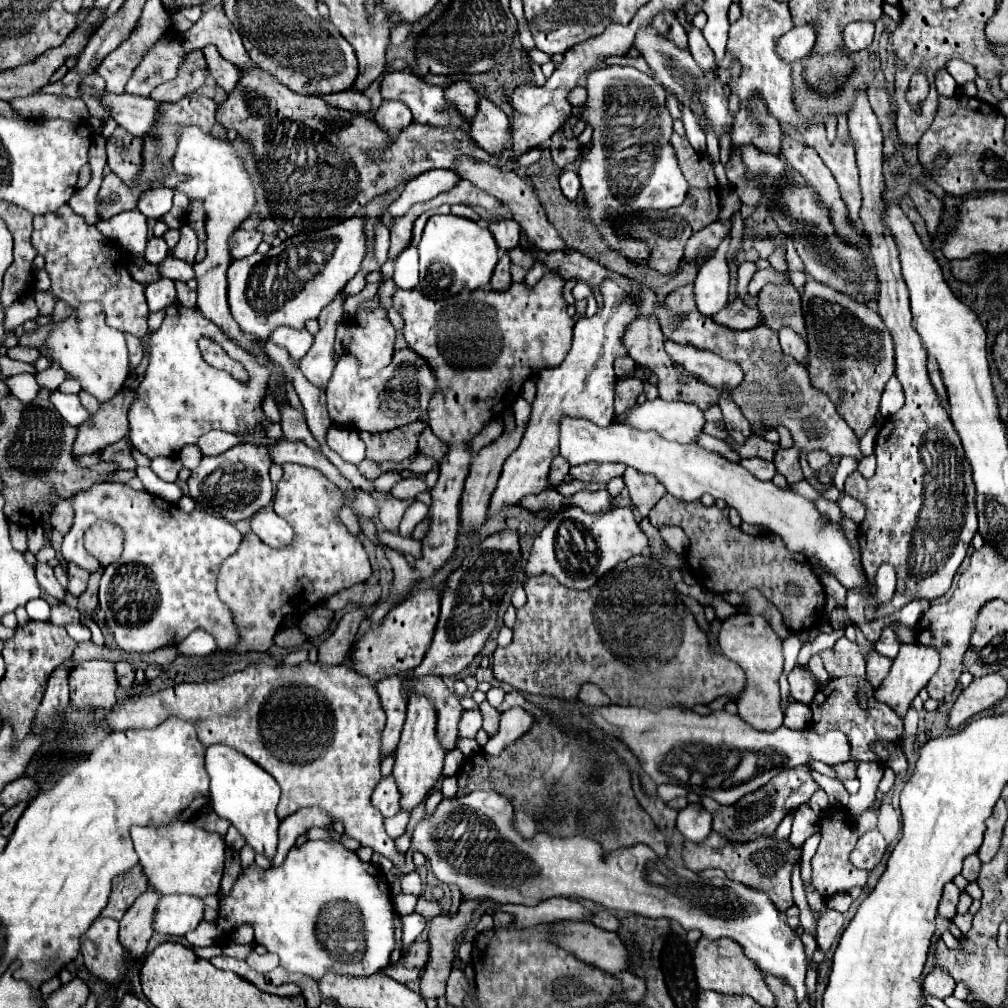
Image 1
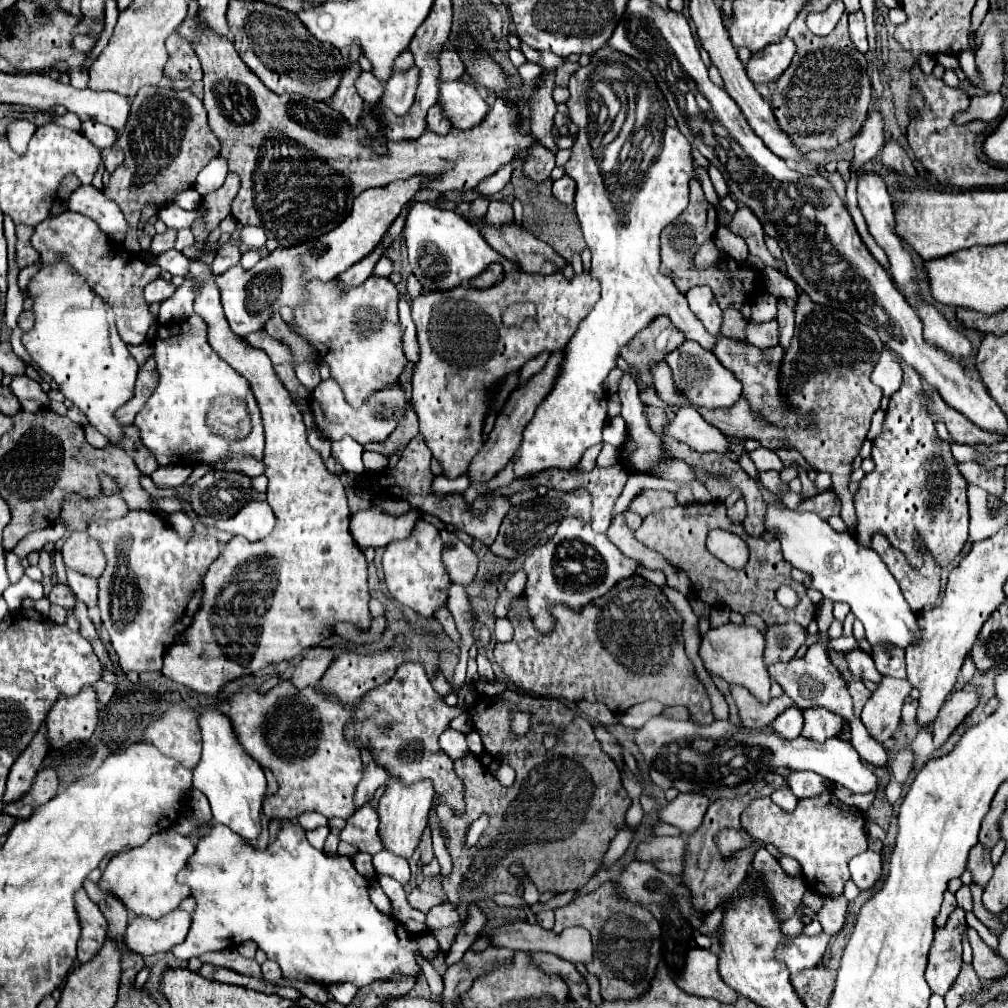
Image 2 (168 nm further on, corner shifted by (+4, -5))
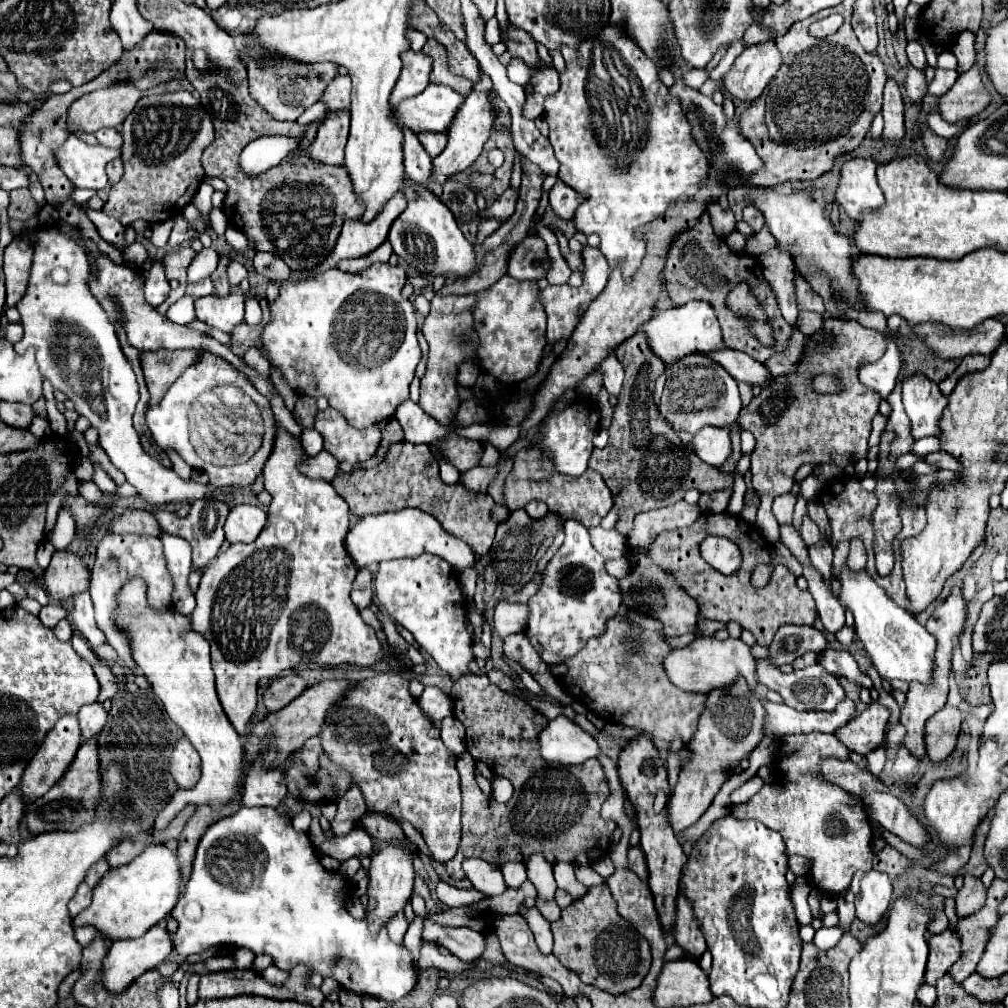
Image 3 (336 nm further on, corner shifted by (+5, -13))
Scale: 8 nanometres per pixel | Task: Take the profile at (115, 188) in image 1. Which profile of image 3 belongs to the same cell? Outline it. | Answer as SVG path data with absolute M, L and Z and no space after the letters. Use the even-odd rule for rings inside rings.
M189 91L161 93L139 99L135 109L123 121L123 165L125 175L111 187L103 213L131 225L137 219L151 223L173 219L195 197L205 169L201 155L213 141L209 113Z

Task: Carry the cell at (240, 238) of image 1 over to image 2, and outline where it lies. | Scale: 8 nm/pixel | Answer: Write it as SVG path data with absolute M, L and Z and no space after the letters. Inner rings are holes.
M224 245L218 251L218 255L216 255L214 263L210 265L210 269L212 269L212 273L220 275L220 273L224 273L226 269L230 269L230 267L234 267L238 263L240 263L240 249L236 245Z

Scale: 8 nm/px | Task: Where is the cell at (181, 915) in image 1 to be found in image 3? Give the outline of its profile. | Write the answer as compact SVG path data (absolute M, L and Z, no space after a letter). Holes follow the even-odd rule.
M163 925L151 927L145 935L137 937L137 939L119 939L119 941L113 941L107 957L103 959L103 967L101 967L103 969L103 985L111 993L121 993L123 989L127 989L127 983L135 981L145 971L157 967L161 961L165 961L171 955L171 951L173 951L171 933Z

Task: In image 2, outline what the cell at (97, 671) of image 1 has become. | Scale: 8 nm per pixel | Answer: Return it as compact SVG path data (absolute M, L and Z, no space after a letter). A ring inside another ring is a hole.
M94 687L82 689L74 697L60 697L48 711L46 733L50 749L62 749L70 741L86 741L98 723L98 699Z

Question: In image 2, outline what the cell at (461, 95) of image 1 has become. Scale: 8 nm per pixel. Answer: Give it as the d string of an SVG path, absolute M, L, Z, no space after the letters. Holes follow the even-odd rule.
M434 105L434 107L428 111L426 125L428 125L428 127L426 127L428 131L432 131L432 133L440 133L440 135L444 135L444 133L448 133L448 131L452 129L450 121L442 115L442 111L440 111L438 105Z

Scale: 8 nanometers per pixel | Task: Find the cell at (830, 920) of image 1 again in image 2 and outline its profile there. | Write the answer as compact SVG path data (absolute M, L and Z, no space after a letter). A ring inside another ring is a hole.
M836 895L836 897L826 897L822 909L816 913L820 925L824 927L824 931L828 931L830 935L838 933L846 921L846 907L848 901L844 895Z

